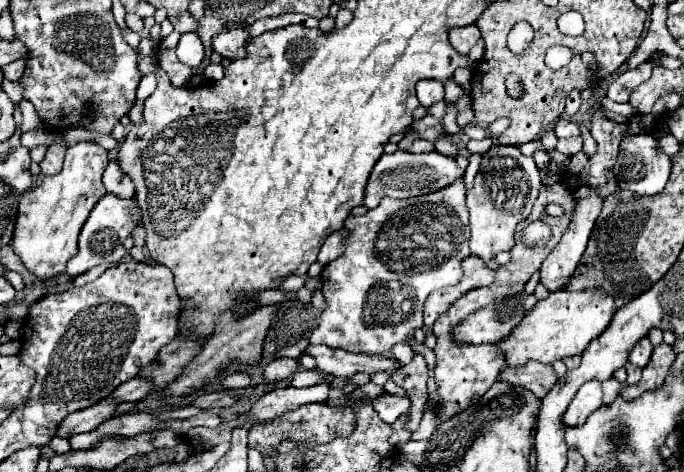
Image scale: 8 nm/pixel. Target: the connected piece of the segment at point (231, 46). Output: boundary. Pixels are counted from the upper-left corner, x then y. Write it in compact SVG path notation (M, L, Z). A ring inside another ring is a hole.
M238 27L238 29L224 31L224 33L216 35L212 45L214 45L216 53L220 53L222 57L232 61L232 59L244 59L248 55L246 45L250 39L252 39L250 33L244 27Z

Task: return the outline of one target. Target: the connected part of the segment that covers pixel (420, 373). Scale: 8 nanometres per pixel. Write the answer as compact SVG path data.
M414 355L410 365L402 365L400 371L392 373L392 381L402 387L410 399L410 409L408 409L408 431L416 431L420 425L420 419L424 415L424 407L428 403L428 393L426 393L426 379L428 379L428 367L422 355Z

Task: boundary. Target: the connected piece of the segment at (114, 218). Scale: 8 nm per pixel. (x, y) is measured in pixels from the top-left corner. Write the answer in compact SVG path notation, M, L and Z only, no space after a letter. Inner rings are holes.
M112 193L104 195L104 199L100 199L100 203L96 203L88 221L82 227L80 241L78 241L78 255L68 261L66 273L70 277L76 277L76 275L86 273L88 269L92 269L96 265L120 263L120 259L126 255L124 241L132 235L138 221L140 221L140 207L138 207L136 199L122 199L122 197L112 195Z

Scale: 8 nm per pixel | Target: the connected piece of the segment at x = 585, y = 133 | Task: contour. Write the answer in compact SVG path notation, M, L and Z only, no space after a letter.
M584 122L578 124L581 136L583 138L583 148L582 150L591 157L594 155L594 151L597 150L597 144L592 137L589 127Z

